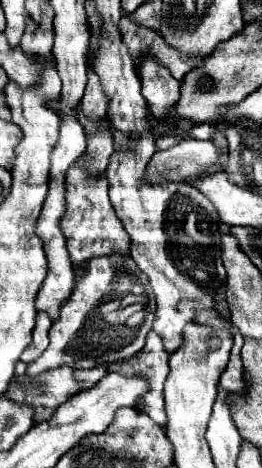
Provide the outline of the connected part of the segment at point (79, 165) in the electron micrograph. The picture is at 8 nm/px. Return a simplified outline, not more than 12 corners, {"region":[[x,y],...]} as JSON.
{"region":[[79,158],[65,180],[75,280],[95,256],[129,256],[131,238],[109,202],[107,178]]}

